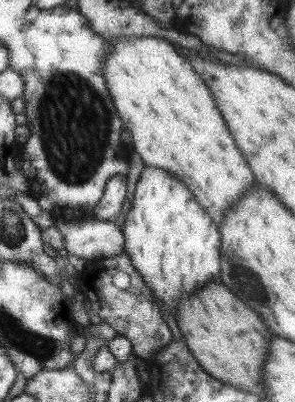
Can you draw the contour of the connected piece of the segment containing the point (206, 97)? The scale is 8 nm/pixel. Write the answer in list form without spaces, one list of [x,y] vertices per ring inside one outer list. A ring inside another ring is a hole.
[[[142,36],[120,38],[119,40],[112,40],[109,43],[112,49],[102,68],[105,87],[111,97],[117,115],[121,118],[121,122],[123,122],[124,129],[127,129],[131,134],[131,141],[135,153],[142,159],[144,166],[158,168],[169,176],[173,175],[173,177],[177,177],[177,179],[189,189],[189,193],[193,195],[193,199],[195,199],[195,201],[205,209],[205,213],[213,219],[213,223],[219,226],[221,219],[223,219],[223,213],[225,213],[231,205],[235,205],[235,203],[251,189],[251,185],[253,185],[253,174],[251,170],[249,170],[248,163],[245,161],[245,158],[243,158],[243,154],[241,154],[239,148],[235,145],[235,140],[233,140],[233,136],[229,133],[225,125],[225,120],[223,120],[223,116],[221,116],[221,112],[219,112],[217,106],[215,106],[215,100],[213,100],[213,97],[210,95],[209,88],[207,88],[201,76],[193,70],[191,64],[187,63],[187,58],[181,50],[165,40],[151,36]]]

